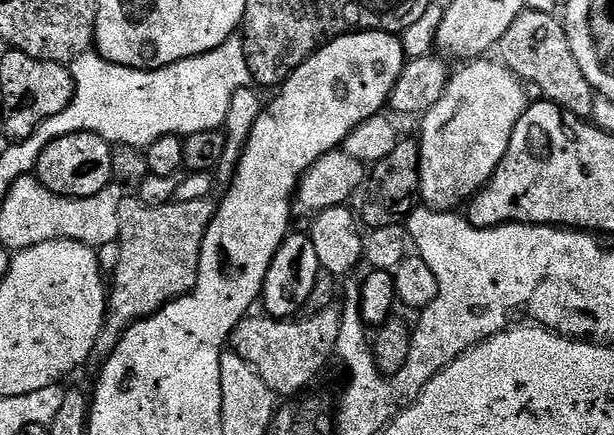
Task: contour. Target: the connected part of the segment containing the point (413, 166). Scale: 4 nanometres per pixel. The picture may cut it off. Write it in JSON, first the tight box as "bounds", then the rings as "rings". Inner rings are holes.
{"bounds":[359,139,421,229],"rings":[[[398,139],[395,150],[368,169],[360,193],[359,220],[366,229],[400,225],[418,207],[421,194],[421,145],[416,139]]]}

